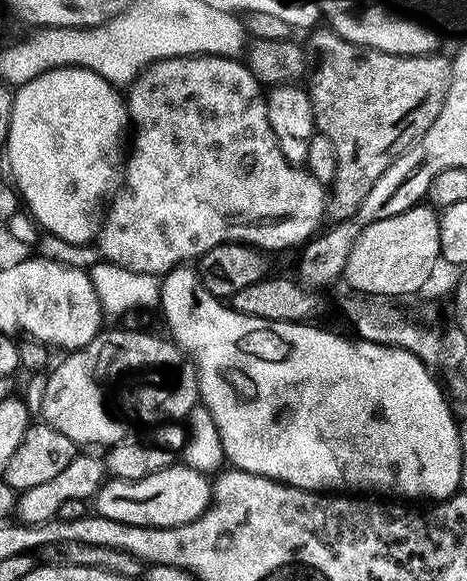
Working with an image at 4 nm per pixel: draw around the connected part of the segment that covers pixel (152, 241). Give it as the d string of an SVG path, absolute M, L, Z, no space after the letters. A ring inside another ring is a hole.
M190 54L189 56L181 56L180 58L162 58L153 64L149 64L131 81L130 86L125 90L125 101L127 104L127 113L129 115L130 125L135 126L135 139L130 139L129 153L125 158L125 169L121 174L121 185L114 195L114 205L119 205L119 258L118 261L123 264L147 264L143 262L151 262L150 269L155 272L166 272L172 270L173 267L180 264L190 263L192 260L198 260L203 257L205 252L209 252L209 248L217 248L223 242L244 242L247 246L253 246L257 250L264 252L272 252L271 250L287 250L290 246L298 247L299 230L316 229L315 226L315 190L317 190L317 183L314 176L309 174L302 165L289 164L284 158L281 148L277 144L277 136L273 136L273 128L269 124L269 116L267 115L267 100L265 97L264 87L260 86L258 80L253 76L253 72L249 72L249 68L238 57L232 56L226 58L225 56L217 56L216 54Z

